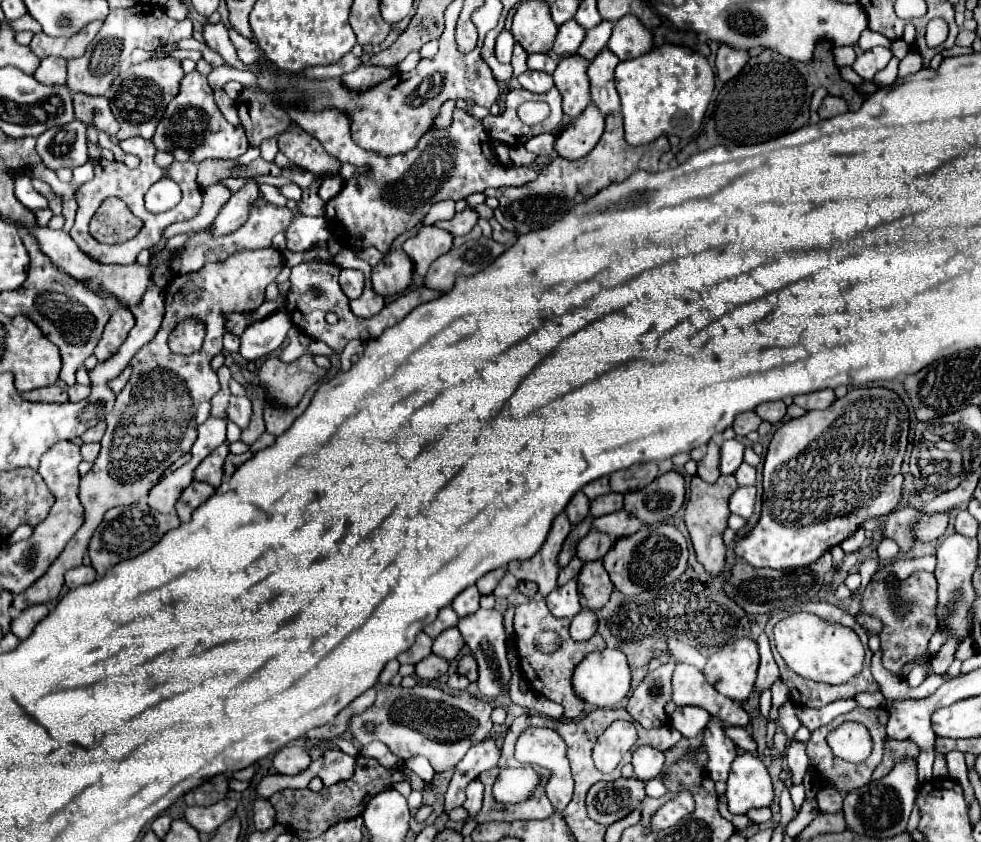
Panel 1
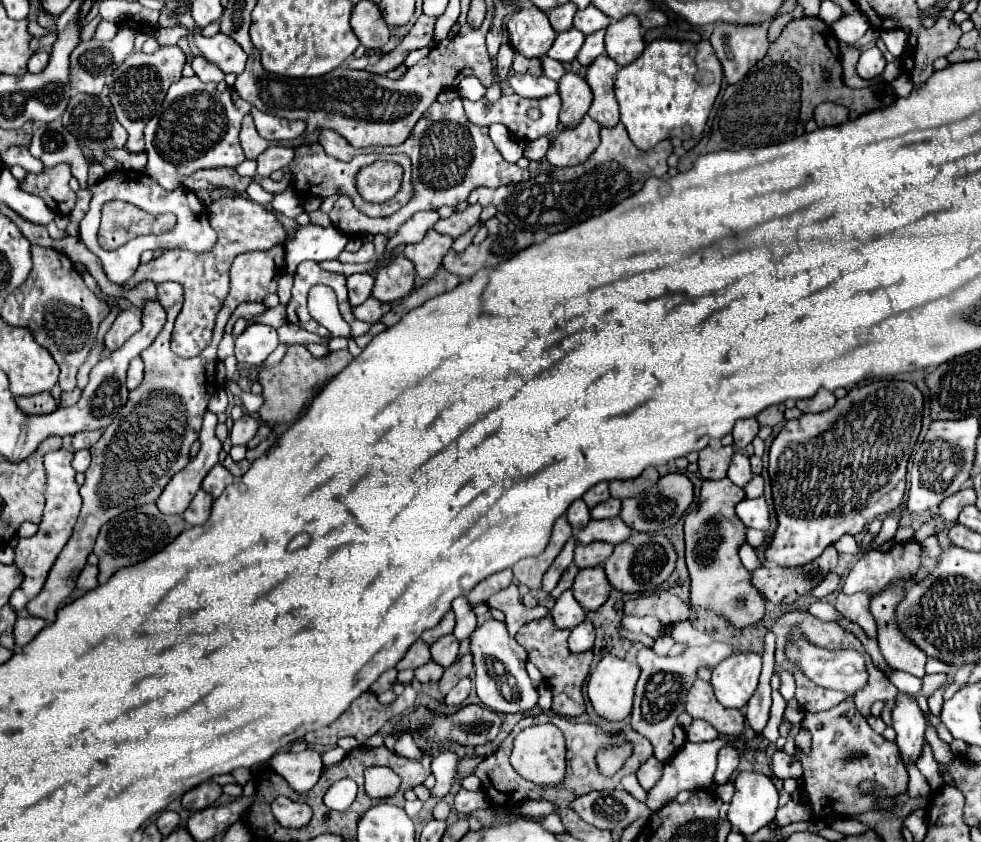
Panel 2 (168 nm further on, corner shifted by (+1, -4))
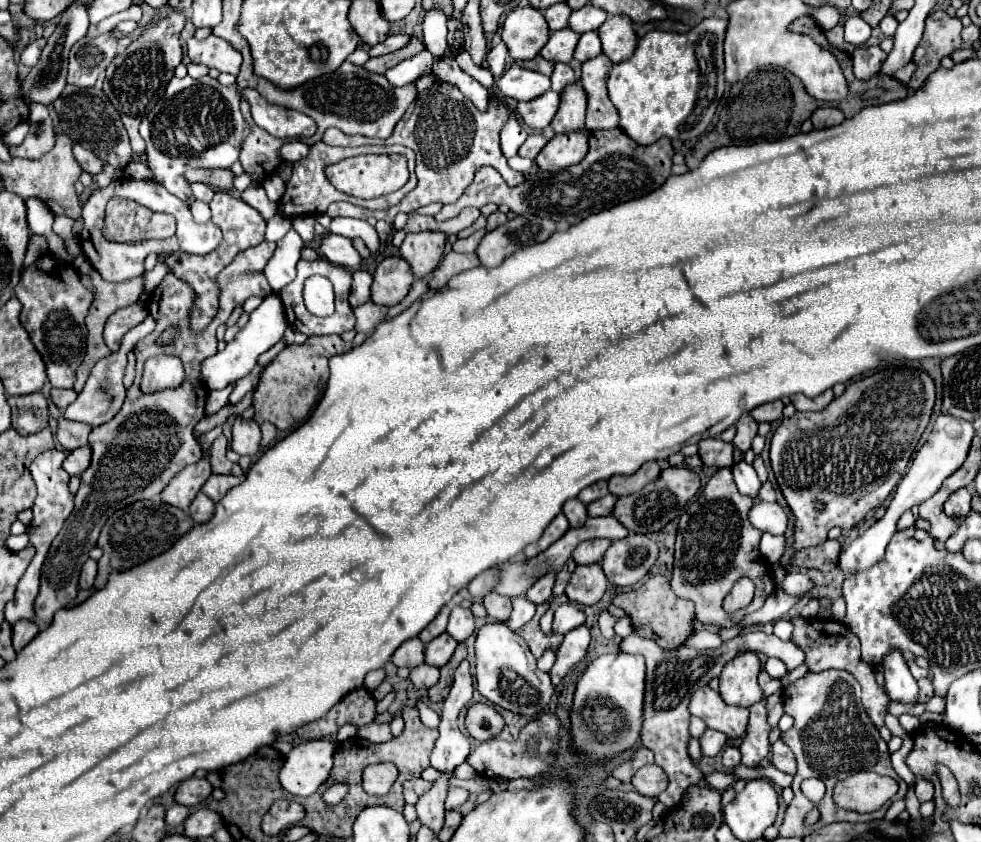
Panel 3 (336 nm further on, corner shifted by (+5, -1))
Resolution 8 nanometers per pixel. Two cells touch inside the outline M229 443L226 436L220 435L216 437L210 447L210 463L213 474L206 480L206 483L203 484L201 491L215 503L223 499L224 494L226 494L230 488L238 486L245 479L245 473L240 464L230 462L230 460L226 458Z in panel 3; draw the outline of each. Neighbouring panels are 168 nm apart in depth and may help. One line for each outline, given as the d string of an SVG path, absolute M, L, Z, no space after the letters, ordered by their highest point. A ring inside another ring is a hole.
M224 435L216 437L214 443L212 443L210 447L210 463L213 474L245 475L244 470L241 468L240 464L230 462L230 460L226 458L226 452L229 450L229 443L229 440Z
M212 474L201 487L201 491L213 500L213 502L217 503L223 499L224 494L226 494L230 488L238 486L244 479L245 475Z

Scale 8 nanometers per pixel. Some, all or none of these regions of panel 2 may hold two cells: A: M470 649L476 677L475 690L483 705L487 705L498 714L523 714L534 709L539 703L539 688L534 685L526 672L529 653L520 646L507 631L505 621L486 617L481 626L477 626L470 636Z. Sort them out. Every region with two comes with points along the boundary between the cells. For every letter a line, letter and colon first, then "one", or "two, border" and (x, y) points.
A: one

